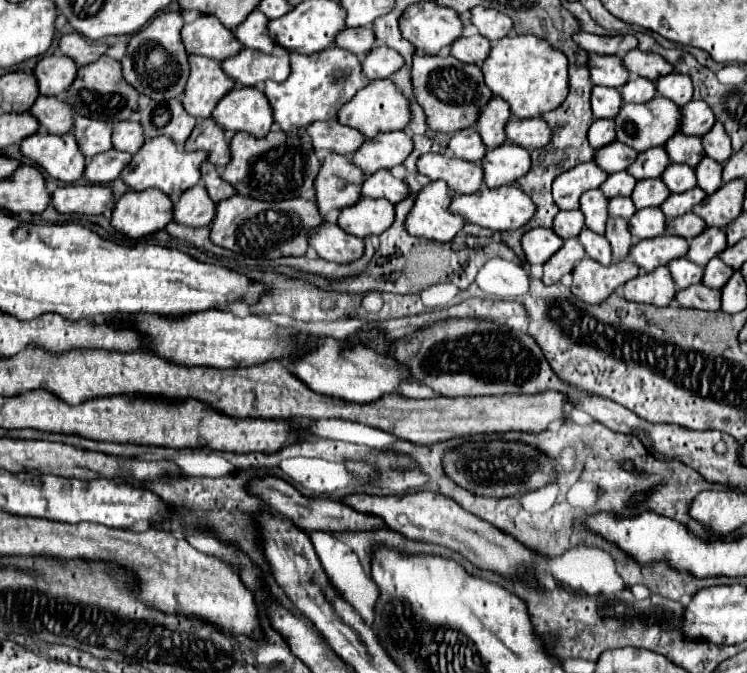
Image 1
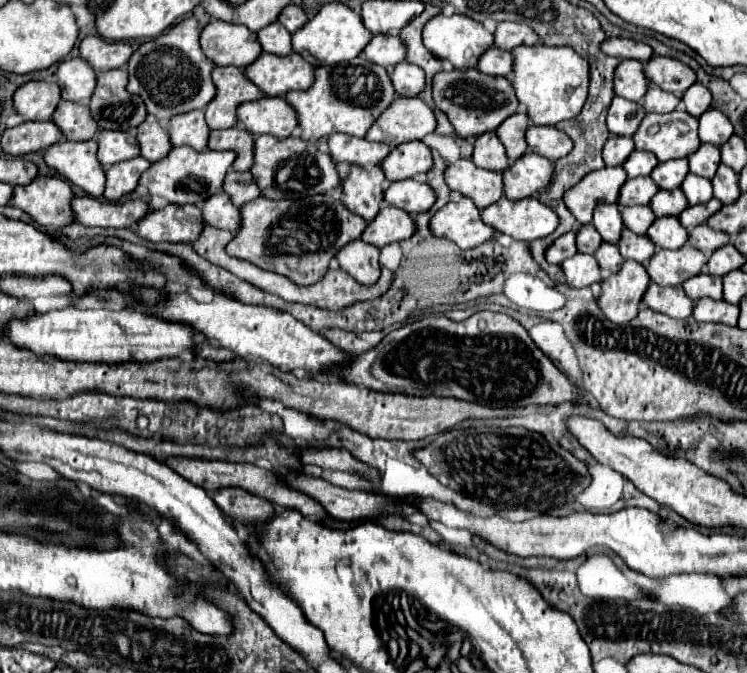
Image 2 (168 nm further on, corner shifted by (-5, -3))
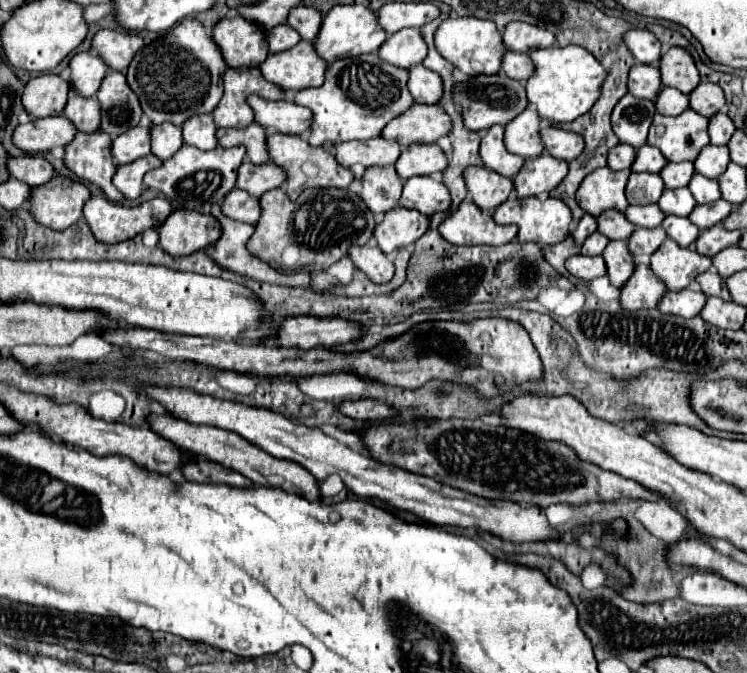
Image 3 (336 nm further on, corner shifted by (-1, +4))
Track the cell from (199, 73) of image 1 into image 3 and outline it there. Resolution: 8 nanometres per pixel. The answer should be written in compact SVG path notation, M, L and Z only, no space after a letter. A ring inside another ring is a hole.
M228 67L224 73L224 95L212 111L218 127L244 127L254 121L254 113L246 103L250 93L264 99L284 99L284 93L274 83L268 83L256 67Z

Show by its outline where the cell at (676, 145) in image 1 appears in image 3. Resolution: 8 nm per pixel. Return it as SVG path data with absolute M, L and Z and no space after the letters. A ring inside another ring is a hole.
M708 143L700 151L700 157L696 157L694 169L696 169L696 173L700 173L700 175L704 175L708 179L718 179L724 173L728 163L730 163L728 147L718 147L718 145Z

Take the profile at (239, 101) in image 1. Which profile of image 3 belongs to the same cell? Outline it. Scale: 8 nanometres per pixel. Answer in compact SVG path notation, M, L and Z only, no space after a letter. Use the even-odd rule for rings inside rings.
M252 95L248 97L248 105L254 111L254 121L260 123L266 131L300 135L310 127L312 121L312 111L286 99L266 101L262 97Z

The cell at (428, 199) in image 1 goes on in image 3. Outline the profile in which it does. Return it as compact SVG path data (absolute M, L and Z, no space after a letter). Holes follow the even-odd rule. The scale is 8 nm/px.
M472 199L450 211L438 231L452 245L504 245L518 233L516 225L496 225L492 215L476 207Z

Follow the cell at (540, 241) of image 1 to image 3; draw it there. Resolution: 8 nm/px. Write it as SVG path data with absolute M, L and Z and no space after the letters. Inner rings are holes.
M584 213L584 217L580 219L580 223L576 225L576 229L574 229L570 235L572 235L572 239L576 241L576 245L582 245L584 239L586 239L592 231L596 231L596 217Z

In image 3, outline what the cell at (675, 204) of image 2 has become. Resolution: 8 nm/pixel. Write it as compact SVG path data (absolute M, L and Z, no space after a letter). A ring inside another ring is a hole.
M688 187L664 189L664 193L662 193L660 201L658 201L658 207L660 207L662 213L666 213L666 215L686 217L686 215L696 207L696 201L694 201L694 197L690 195Z

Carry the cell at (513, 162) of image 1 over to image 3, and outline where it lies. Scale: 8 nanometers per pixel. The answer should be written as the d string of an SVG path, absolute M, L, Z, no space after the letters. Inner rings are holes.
M538 155L526 159L520 173L514 177L514 189L518 197L530 197L540 193L550 193L568 173L568 163L554 159L552 155Z

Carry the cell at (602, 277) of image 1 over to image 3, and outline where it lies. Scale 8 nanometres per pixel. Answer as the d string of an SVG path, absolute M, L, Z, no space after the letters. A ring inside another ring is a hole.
M636 263L632 277L620 289L620 307L628 311L654 309L660 297L666 293L666 285L650 271L648 265Z

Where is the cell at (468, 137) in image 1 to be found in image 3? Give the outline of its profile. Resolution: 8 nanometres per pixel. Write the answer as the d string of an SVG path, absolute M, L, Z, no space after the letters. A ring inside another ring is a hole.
M492 125L486 131L486 135L482 137L480 157L482 157L484 167L488 167L488 169L492 169L492 171L496 171L504 177L514 177L520 171L524 159L518 157L518 155L508 153L506 147L504 147L502 137L504 137L504 127Z

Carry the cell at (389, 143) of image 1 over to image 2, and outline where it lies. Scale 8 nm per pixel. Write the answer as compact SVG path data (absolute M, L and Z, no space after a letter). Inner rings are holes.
M412 142L412 144L400 144L390 154L388 160L384 160L382 170L386 174L388 182L408 180L414 174L428 172L432 168L432 152L424 142Z

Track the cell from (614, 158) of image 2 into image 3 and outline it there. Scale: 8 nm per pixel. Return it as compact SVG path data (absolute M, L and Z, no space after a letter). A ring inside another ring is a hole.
M618 143L608 151L608 167L618 171L618 169L630 169L632 161L634 161L636 149L632 149L632 145L624 145Z

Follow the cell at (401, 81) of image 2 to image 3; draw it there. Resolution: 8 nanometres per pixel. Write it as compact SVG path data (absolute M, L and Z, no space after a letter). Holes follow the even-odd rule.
M422 63L408 69L408 91L418 103L438 103L442 95L442 79L438 73L426 69Z

